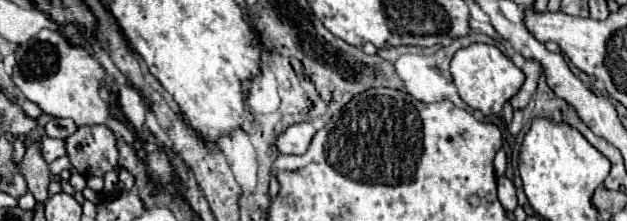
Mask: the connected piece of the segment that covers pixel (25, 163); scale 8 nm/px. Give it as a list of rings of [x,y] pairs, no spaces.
[[[32,143],[24,159],[20,163],[20,171],[27,182],[28,190],[36,197],[36,201],[48,199],[48,183],[50,183],[50,169],[48,163],[40,155],[40,143]]]

